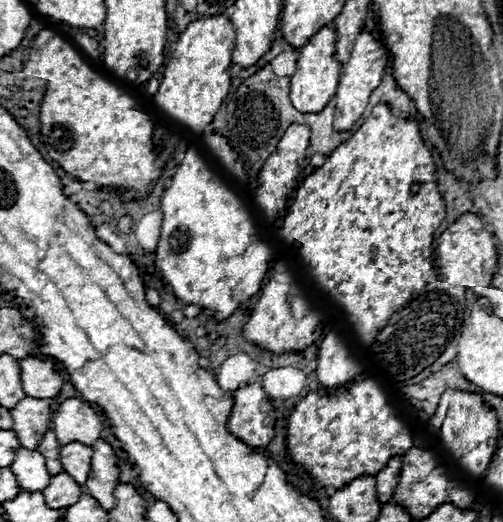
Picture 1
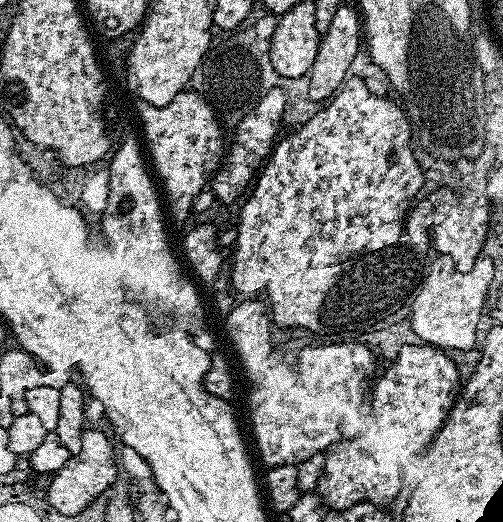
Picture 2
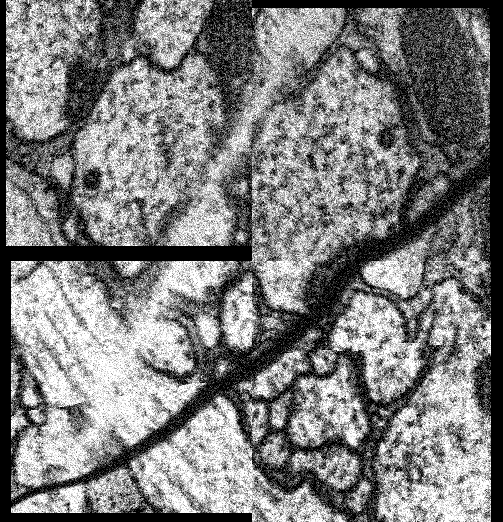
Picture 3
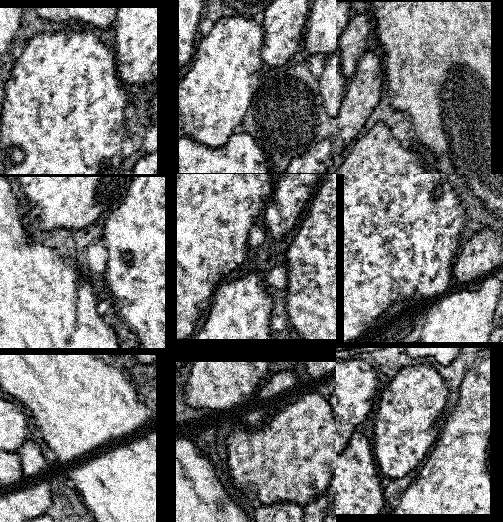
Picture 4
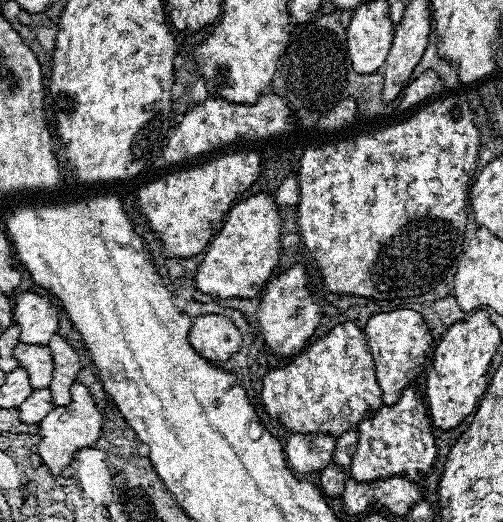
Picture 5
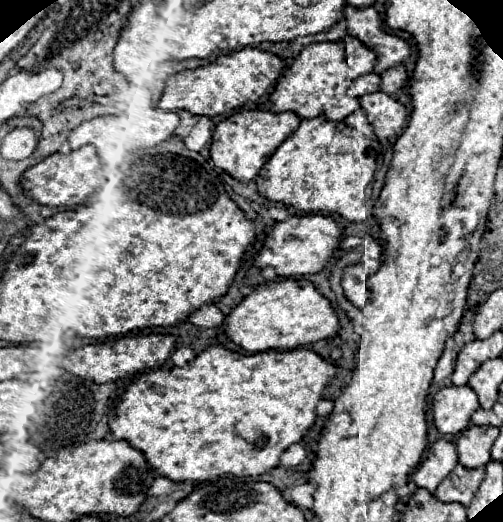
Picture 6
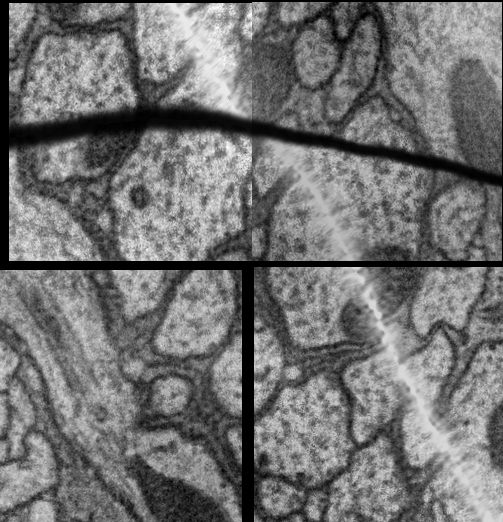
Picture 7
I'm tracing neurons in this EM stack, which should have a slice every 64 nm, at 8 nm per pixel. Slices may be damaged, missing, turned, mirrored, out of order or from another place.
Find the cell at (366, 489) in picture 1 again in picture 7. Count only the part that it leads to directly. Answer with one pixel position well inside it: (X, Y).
(277, 498)

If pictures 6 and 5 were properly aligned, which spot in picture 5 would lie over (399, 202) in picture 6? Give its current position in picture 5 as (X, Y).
(230, 409)

